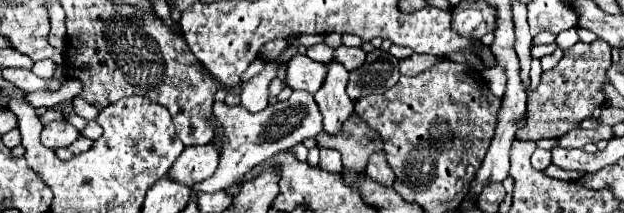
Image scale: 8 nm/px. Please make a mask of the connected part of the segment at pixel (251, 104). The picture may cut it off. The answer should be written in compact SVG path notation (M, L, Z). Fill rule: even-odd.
M287 46L283 54L279 54L275 60L265 62L265 68L253 76L251 80L241 82L241 105L249 112L261 112L263 108L267 108L267 98L269 98L269 84L273 78L277 78L277 70L279 66L287 64L293 56L297 54L295 46Z

